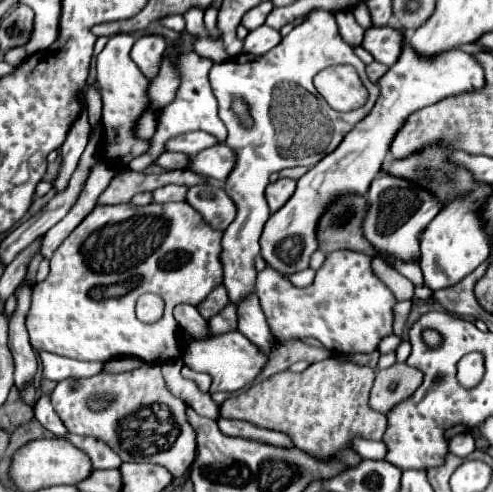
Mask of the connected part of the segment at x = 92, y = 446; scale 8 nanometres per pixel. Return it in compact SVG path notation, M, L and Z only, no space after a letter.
M69 434L67 440L89 456L89 460L96 470L117 469L121 466L121 460L117 458L117 454L113 454L113 450L109 450L109 446L105 446L101 440L77 438L77 436L71 436L71 434Z

